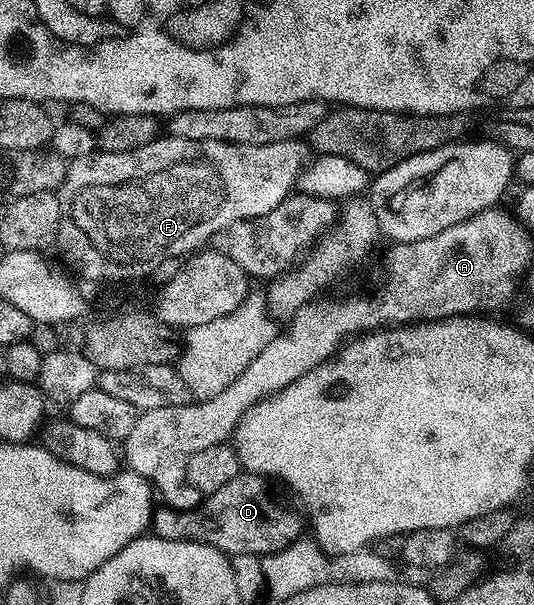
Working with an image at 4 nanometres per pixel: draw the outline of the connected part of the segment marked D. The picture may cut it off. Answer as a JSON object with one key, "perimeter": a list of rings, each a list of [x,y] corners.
{"perimeter":[[[240,472],[223,487],[206,495],[200,505],[192,510],[179,511],[164,504],[160,505],[153,514],[154,537],[205,544],[228,556],[241,553],[266,556],[289,549],[293,543],[304,537],[304,515],[282,506],[267,491],[266,485],[268,483],[260,475]]]}

